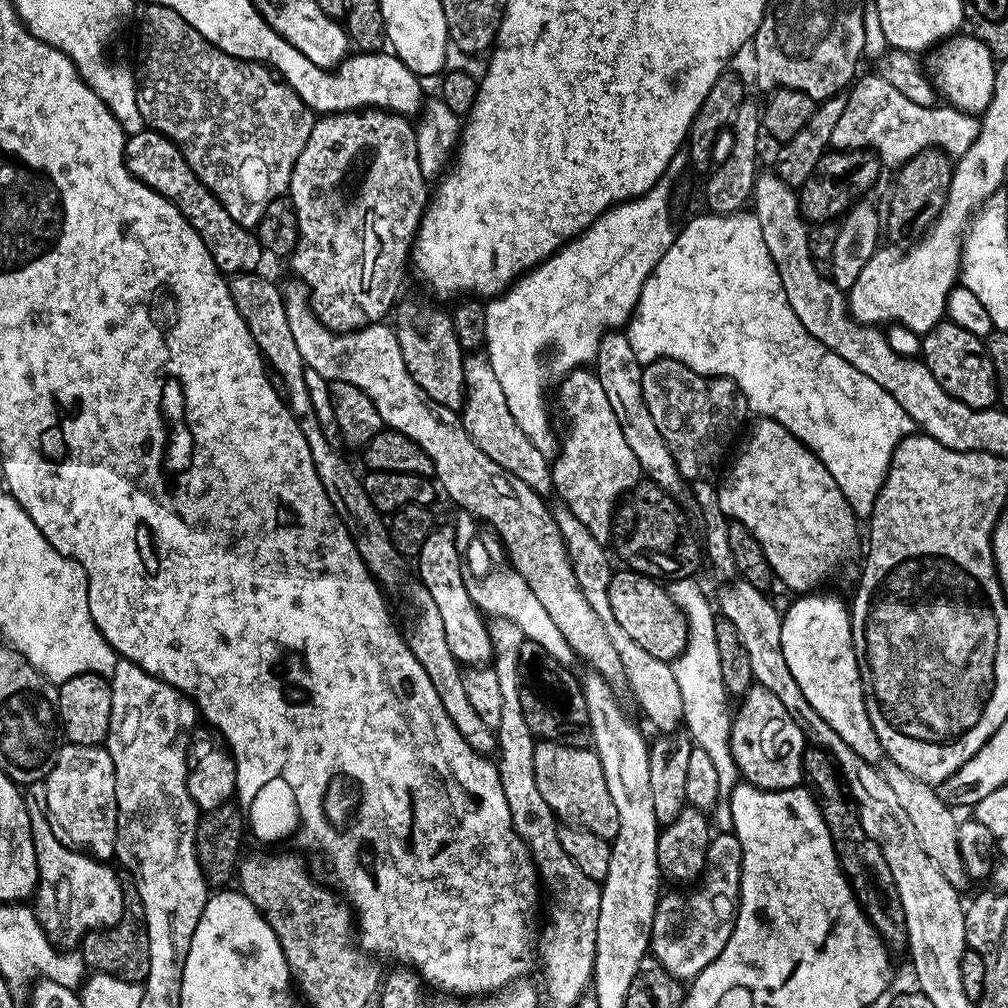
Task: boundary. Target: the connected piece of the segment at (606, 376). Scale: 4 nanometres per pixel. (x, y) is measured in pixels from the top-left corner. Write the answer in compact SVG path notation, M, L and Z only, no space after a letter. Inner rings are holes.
M609 330L604 333L594 361L594 371L602 382L602 390L606 390L606 399L614 410L614 418L618 418L620 429L630 450L634 450L634 458L638 458L641 473L662 491L669 492L671 496L677 498L683 497L686 481L680 475L662 434L658 434L658 426L654 426L654 418L650 418L650 410L646 410L642 394L644 368L638 362L634 350L630 350L630 342L623 331Z

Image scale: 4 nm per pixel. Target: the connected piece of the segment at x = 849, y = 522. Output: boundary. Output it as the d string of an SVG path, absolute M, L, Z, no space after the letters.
M763 418L755 421L752 433L724 481L719 481L716 493L718 506L722 506L729 521L746 526L762 546L772 567L772 575L789 588L792 594L808 594L819 584L824 584L840 568L840 563L856 548L856 523L858 517L842 494L838 482L822 466L822 462L790 430L778 422Z

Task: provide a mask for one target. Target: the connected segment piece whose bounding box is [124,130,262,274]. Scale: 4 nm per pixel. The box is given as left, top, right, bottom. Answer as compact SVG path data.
M145 130L127 137L124 141L124 161L134 178L138 178L150 190L162 194L194 226L202 238L210 258L225 274L252 274L257 271L262 257L262 249L255 231L244 228L218 202L218 198L196 176L196 172L182 154L182 150L173 140L160 132Z

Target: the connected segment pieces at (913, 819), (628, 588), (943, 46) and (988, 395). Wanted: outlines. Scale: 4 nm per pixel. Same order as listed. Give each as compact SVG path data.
M887 758L883 759L879 769L883 777L886 778L887 785L897 795L902 810L909 815L910 822L913 823L914 830L917 831L918 840L922 844L922 850L926 851L926 856L938 866L938 870L942 871L942 876L954 886L956 891L966 891L965 889L970 885L970 879L958 848L959 821L958 818L955 818L953 814L955 811L951 808L951 805L940 798L933 785L906 774L894 761Z
M613 571L608 591L610 610L614 610L618 626L622 626L646 654L654 654L659 660L675 660L687 645L687 620L680 607L668 597L668 589L659 579L643 576L640 572L623 571Z
M957 34L943 41L928 58L926 71L935 84L937 93L949 105L971 114L983 114L986 111L994 94L998 64L992 51L977 36Z
M941 322L923 333L922 341L924 365L930 374L934 374L938 386L942 386L946 394L971 408L991 408L997 403L996 375L981 337L970 334L970 330L962 330L962 326L957 324Z

